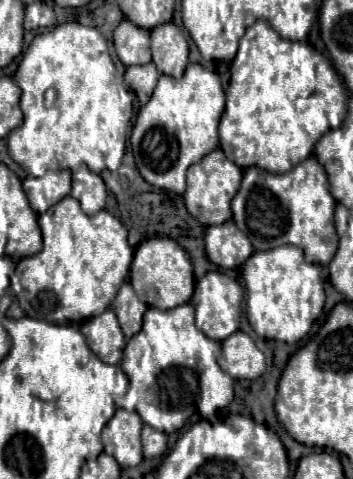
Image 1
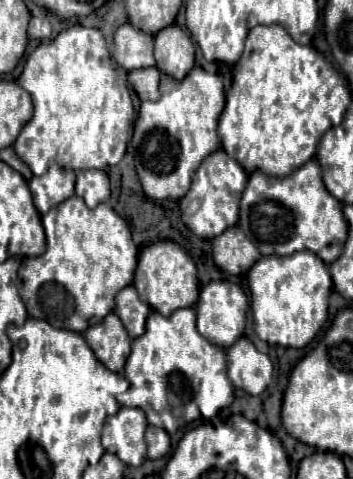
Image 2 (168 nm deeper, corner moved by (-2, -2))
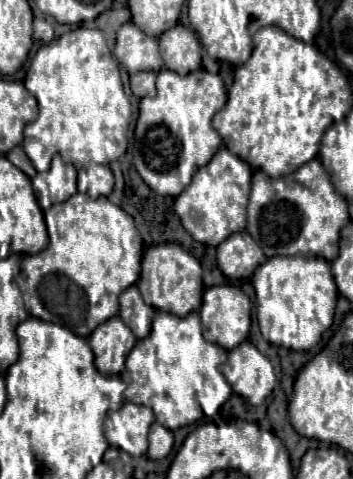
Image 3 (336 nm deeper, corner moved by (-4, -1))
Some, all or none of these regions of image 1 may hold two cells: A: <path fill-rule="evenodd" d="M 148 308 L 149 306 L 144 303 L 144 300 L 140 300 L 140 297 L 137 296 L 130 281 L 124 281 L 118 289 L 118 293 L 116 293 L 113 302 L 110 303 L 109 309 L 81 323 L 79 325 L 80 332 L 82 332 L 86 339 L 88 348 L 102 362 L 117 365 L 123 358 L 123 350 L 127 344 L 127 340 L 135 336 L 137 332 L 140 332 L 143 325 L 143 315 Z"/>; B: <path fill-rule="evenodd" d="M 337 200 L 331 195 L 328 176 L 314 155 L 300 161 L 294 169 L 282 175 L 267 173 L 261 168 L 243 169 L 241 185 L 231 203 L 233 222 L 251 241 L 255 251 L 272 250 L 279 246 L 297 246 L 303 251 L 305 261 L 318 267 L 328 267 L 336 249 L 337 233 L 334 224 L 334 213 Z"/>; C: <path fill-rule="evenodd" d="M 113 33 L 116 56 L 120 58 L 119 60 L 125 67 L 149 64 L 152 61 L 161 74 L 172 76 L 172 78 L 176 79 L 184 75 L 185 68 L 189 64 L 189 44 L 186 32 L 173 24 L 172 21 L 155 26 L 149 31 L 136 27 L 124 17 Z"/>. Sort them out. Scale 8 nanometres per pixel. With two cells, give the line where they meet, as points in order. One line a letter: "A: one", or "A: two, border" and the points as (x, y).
A: two, border (108, 309), (115, 314), (126, 341)
B: one
C: two, border (150, 31), (150, 55), (152, 60)

